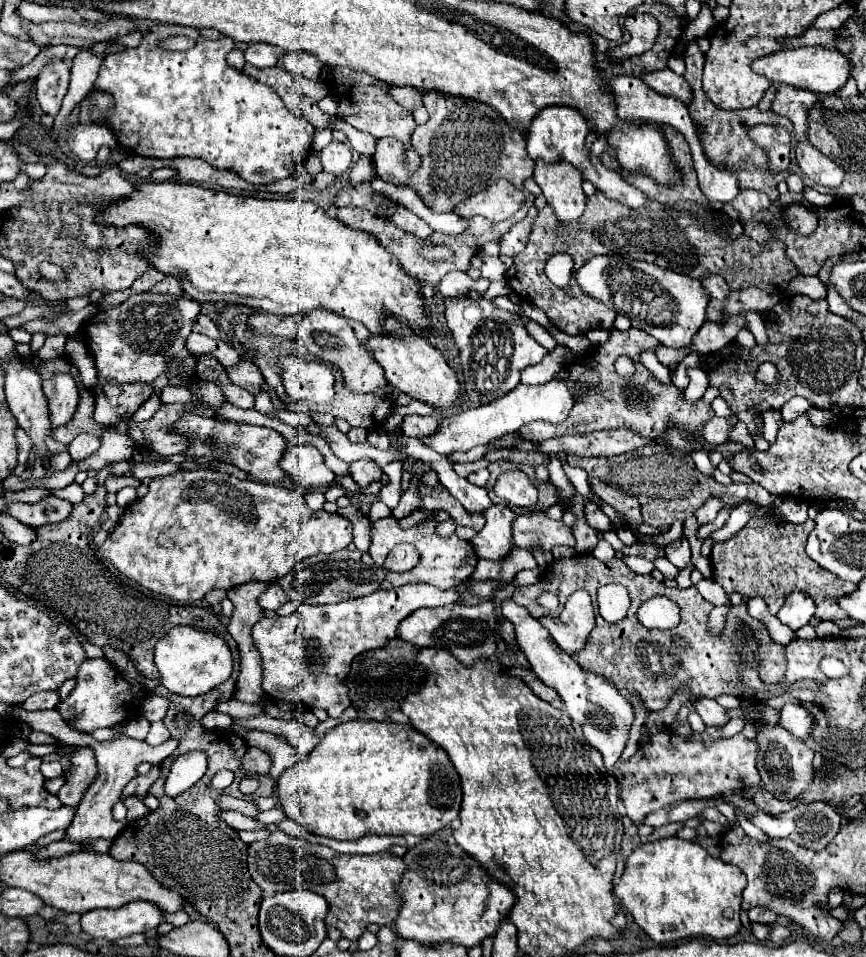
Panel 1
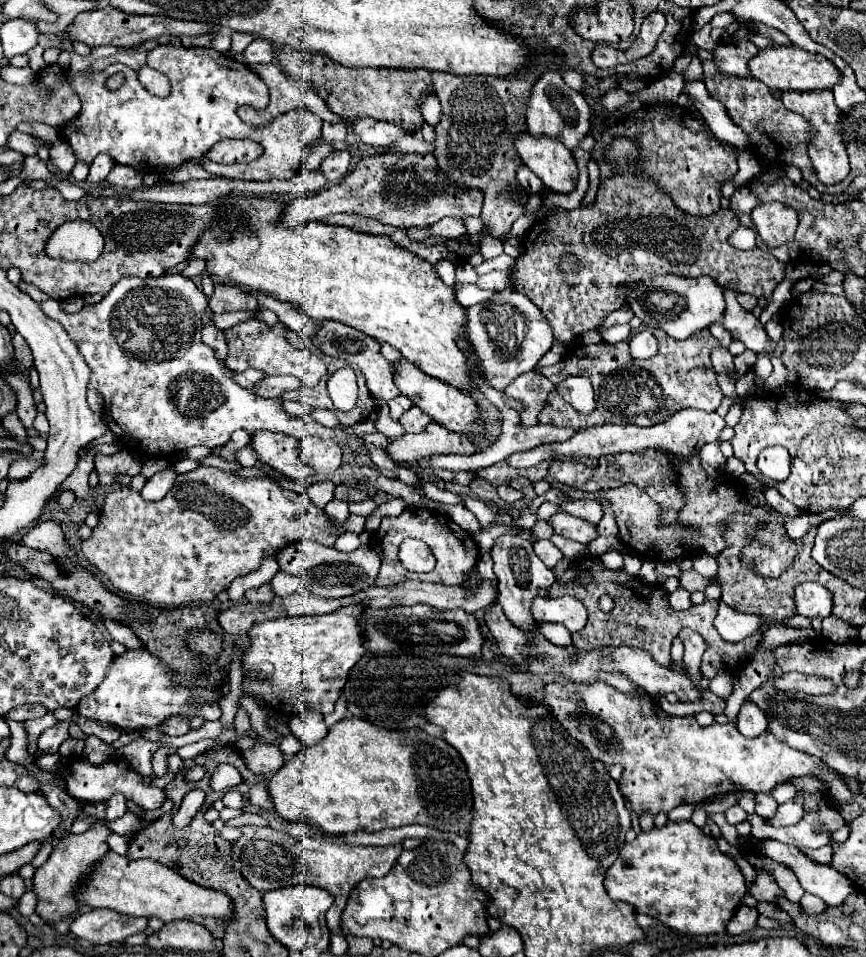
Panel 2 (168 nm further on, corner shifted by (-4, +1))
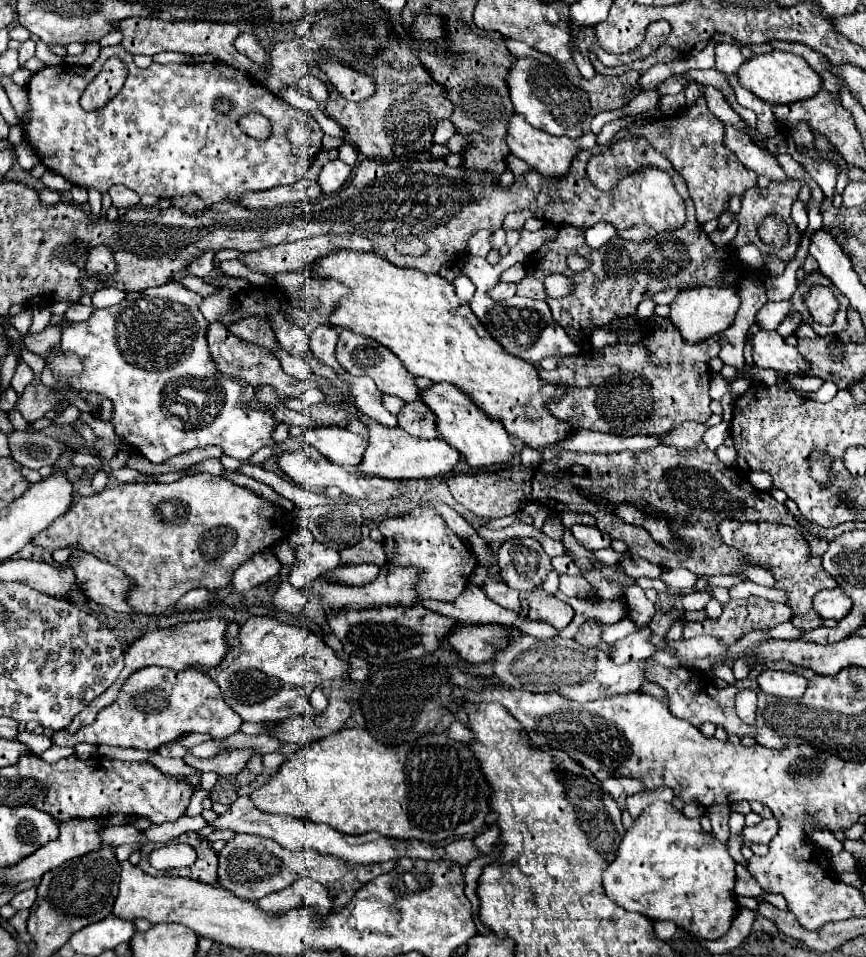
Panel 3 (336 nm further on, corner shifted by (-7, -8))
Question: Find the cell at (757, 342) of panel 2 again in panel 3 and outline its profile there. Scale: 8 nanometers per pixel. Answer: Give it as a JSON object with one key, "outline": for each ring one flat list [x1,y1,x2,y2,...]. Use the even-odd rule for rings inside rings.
{"outline":[[757,330,753,334,753,362,759,368,771,368,783,374,795,374,805,376,809,370,809,364,805,358,797,352,797,348,789,346,775,330]]}

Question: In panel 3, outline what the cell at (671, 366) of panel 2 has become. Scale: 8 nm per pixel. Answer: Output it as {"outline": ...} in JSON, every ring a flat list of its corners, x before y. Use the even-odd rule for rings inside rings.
{"outline":[[651,316,649,320,651,328,651,338,649,338,649,348,653,348,653,354,647,356,641,346,605,346,605,348,589,348,577,356,567,356,561,358,557,368,551,372,541,370,541,378,547,382,557,382,563,384,565,396,561,396,557,402,549,404,549,410,555,418,559,420,569,420,571,426,575,428,589,428,597,432,607,432,607,434,623,434,623,436,635,436,635,434,663,434,669,432,669,428,693,420,693,422,705,422,711,416,709,410,709,358,719,354,719,344,709,338,699,344,689,344,677,328,673,328,669,318,661,316]]}

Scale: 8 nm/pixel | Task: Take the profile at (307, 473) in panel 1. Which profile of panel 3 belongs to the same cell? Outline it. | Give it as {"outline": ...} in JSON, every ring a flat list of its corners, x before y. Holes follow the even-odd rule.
{"outline":[[341,426,307,428,303,440,317,448,329,462,339,466,355,466,361,462,365,448,369,446,367,436,353,434]]}

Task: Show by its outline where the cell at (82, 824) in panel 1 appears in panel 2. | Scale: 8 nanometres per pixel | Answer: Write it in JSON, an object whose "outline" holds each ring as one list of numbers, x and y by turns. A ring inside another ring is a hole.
{"outline":[[100,801,100,803,86,803,84,807,86,815,94,817,94,825,82,833,82,835,72,835,72,833,66,833,64,837,60,837,52,849,52,855,48,857,48,861,36,869,36,875,34,875,34,891,38,895,38,907,36,907,36,913,42,915,48,923,56,923,60,921,62,917,70,915,74,909,78,909,78,905,74,903,74,889,80,885,80,879,82,875,86,875,90,871,90,867,102,859,108,851,108,845,106,845,106,837,112,833,108,827,106,827,106,801]]}

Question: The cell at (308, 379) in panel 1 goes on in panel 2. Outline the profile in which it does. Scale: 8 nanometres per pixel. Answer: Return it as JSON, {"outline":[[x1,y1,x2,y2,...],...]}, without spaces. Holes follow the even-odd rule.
{"outline":[[248,319,244,323,238,323,224,331,228,339,228,359,226,367,234,371,246,371,246,369,260,369,266,375,292,375,302,379,304,387,316,387,320,383,320,377,326,375,326,363,318,355,308,355,308,351,300,351,292,347,286,339,288,327,282,323,276,323,274,327,268,327,260,319]]}

